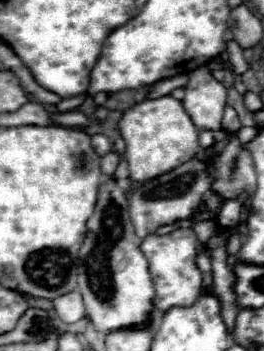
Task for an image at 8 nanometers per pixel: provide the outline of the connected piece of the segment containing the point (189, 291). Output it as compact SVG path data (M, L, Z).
M177 229L169 235L147 235L141 243L141 251L149 261L149 273L155 283L155 307L159 311L169 311L171 307L189 307L203 293L201 271L195 263L197 257L197 237L191 229Z

